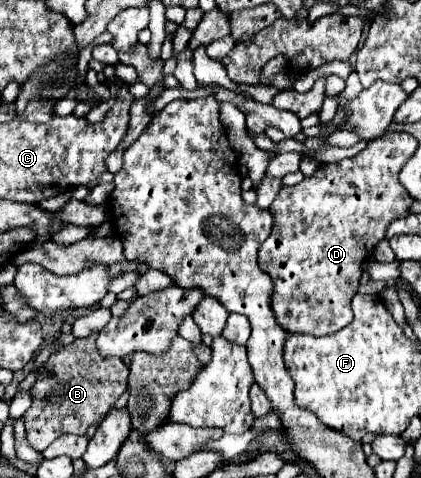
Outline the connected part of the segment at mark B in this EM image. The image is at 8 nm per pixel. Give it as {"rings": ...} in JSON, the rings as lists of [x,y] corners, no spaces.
{"rings":[[[95,335],[76,338],[71,345],[63,347],[59,353],[51,355],[49,361],[39,367],[37,381],[31,387],[33,403],[23,415],[27,443],[43,453],[43,449],[65,433],[85,435],[87,429],[97,423],[111,405],[117,403],[127,387],[129,369],[119,357],[101,357],[95,351]]]}

